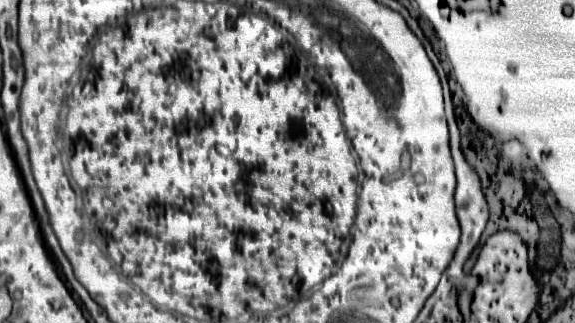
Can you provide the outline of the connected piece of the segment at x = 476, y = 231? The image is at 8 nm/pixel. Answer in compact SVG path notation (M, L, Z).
M455 161L455 173L457 173L457 183L461 181L469 181L471 185L457 185L455 191L455 199L459 199L459 207L457 207L457 217L461 223L461 243L455 251L455 259L451 261L451 265L463 265L469 257L469 253L473 251L473 247L479 243L481 233L485 229L485 223L489 219L489 205L487 205L487 197L483 193L481 187L481 179L477 175L477 171L471 167L471 175L463 175L463 171L457 171L457 161Z

